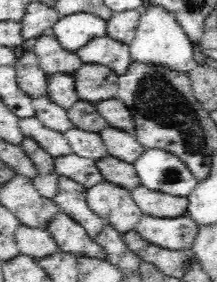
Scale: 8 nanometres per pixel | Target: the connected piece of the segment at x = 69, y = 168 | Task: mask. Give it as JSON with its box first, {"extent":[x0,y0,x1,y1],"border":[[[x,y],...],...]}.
{"extent":[55,153,105,188],"border":[[[74,153],[56,157],[55,170],[59,176],[73,179],[87,188],[105,181],[95,159],[88,159]]]}

